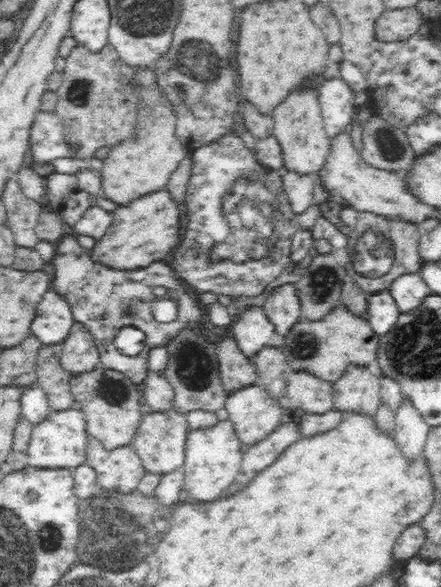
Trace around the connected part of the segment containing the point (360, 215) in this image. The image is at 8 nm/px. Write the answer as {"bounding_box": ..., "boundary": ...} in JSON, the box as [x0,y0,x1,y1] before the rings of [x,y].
{"bounding_box":[346,211,423,294],"boundary":[[[356,211],[357,222],[347,235],[347,253],[352,258],[346,271],[358,288],[367,294],[379,293],[389,289],[391,284],[400,275],[414,272],[423,264],[417,242],[419,232],[414,224],[408,222],[389,221],[386,217],[374,214],[373,212]]]}

